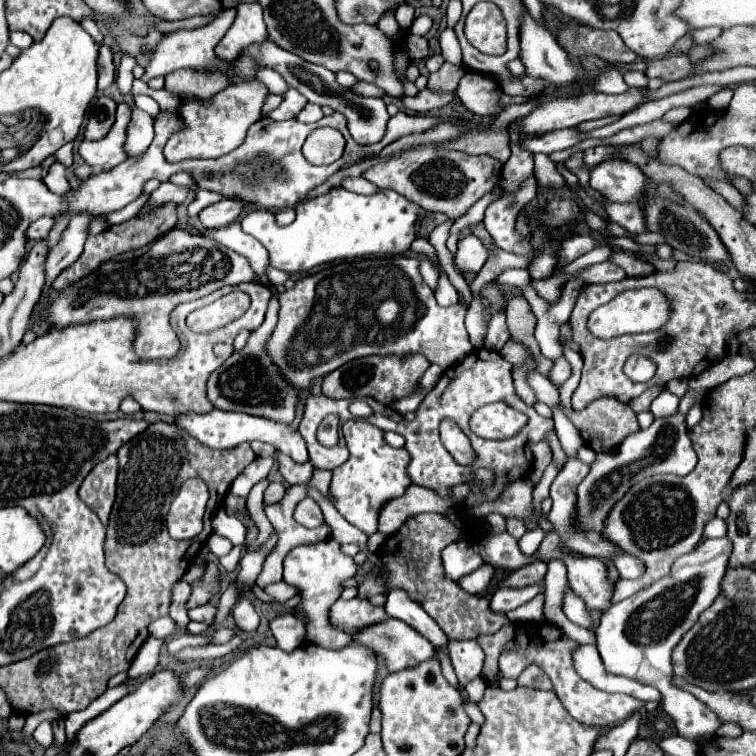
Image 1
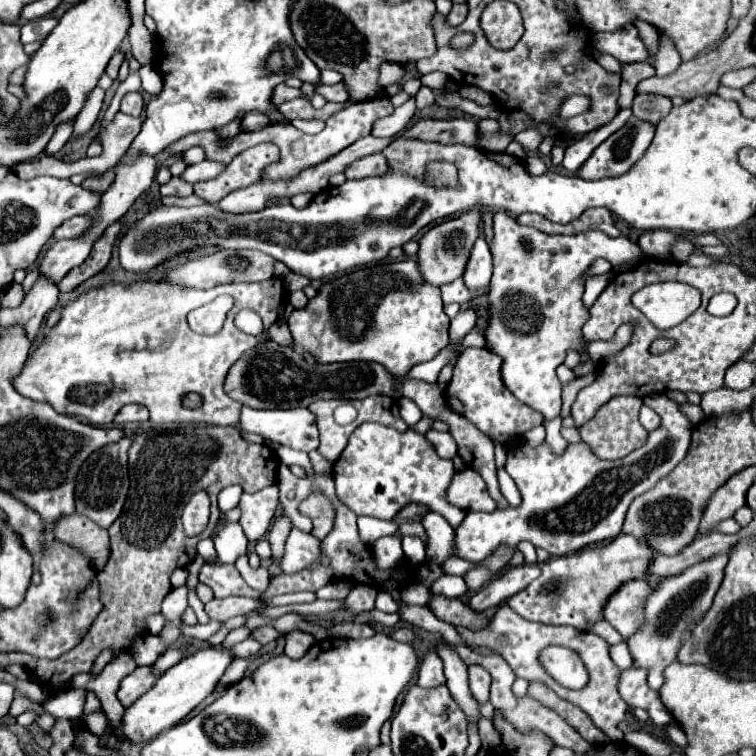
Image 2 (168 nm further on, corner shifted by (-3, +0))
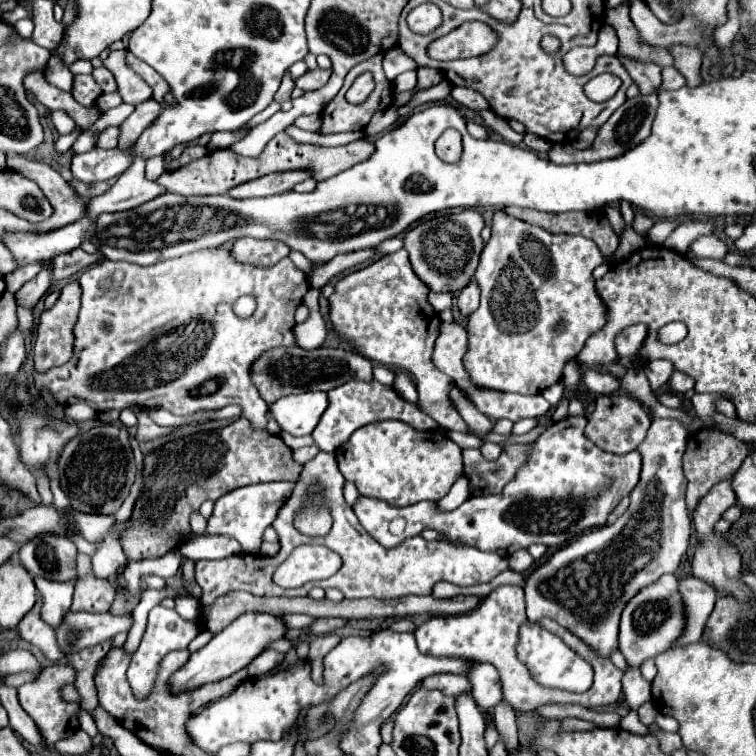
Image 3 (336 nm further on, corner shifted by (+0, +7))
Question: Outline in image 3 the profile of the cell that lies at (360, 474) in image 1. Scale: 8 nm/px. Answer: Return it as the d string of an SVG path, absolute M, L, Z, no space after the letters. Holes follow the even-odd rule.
M378 421L378 423L364 425L364 429L354 431L350 439L344 445L340 445L340 449L336 449L334 455L344 479L354 481L362 495L372 497L372 499L382 499L398 507L414 505L426 499L440 501L456 483L456 479L464 475L462 449L456 443L452 443L440 431L416 431L402 421Z

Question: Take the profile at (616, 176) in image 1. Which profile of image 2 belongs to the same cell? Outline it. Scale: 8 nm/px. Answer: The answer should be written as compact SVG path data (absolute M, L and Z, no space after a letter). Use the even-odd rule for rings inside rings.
M631 116L621 130L611 134L593 152L593 156L579 168L577 176L583 180L601 180L629 172L649 148L653 134L655 130L651 124Z

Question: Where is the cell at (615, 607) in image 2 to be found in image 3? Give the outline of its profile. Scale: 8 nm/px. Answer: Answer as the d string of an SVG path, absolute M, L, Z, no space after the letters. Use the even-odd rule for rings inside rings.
M664 575L654 585L642 589L630 603L626 605L620 621L620 651L626 657L628 665L640 667L646 659L654 659L656 655L674 647L686 627L684 603L678 589L678 579L674 575Z

